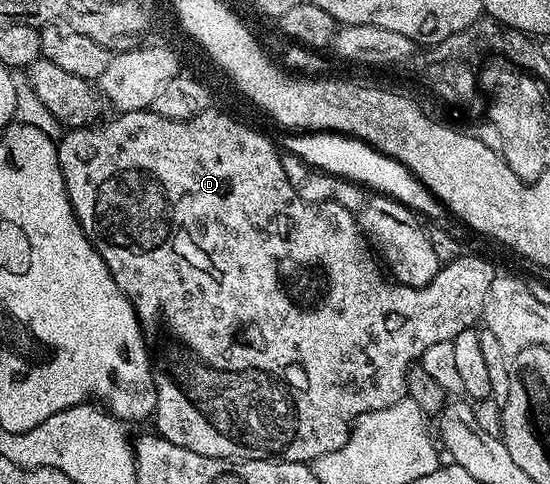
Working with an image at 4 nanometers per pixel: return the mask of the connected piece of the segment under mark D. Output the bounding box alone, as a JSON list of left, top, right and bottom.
[56,108,498,464]

